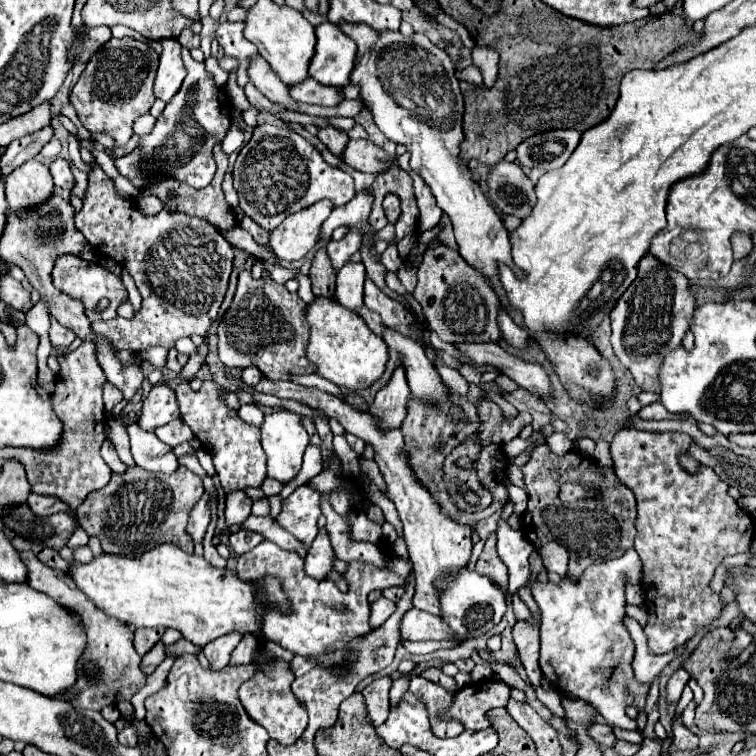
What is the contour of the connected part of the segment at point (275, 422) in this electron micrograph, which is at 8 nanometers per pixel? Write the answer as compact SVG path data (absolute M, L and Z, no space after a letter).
M269 412L261 424L261 444L267 456L267 476L289 482L301 470L303 452L309 446L309 434L301 424L303 416L295 412Z

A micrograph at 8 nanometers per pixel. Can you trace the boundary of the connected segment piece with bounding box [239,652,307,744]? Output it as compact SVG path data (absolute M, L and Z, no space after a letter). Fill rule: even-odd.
M255 652L255 662L267 662L267 666L239 688L239 698L247 708L247 714L253 716L253 720L259 720L259 724L269 732L273 740L281 744L293 744L307 726L307 712L291 692L291 682L295 680L295 676L289 664L283 660L265 660L259 652ZM269 672L271 676L267 676Z

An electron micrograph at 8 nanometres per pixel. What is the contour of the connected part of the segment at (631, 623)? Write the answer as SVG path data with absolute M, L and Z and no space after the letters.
M631 616L623 618L625 628L629 630L631 638L635 644L635 660L633 660L633 672L635 672L635 680L637 682L645 682L645 684L653 684L655 678L659 676L659 672L665 668L665 664L669 664L673 660L675 654L681 652L681 646L675 648L671 654L663 654L663 656L653 656L649 654L646 646L646 636L639 622Z

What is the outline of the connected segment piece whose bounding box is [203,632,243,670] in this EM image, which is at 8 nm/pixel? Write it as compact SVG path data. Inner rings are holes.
M229 632L227 636L221 636L219 640L213 640L211 644L205 646L203 652L209 658L213 670L221 670L223 666L227 666L231 652L241 642L241 638L243 638L241 632Z

